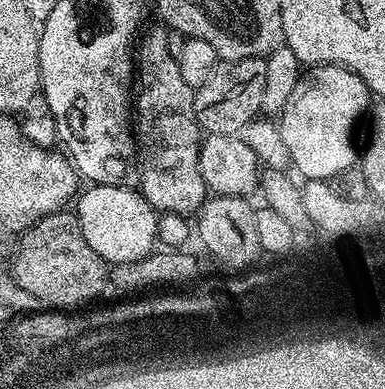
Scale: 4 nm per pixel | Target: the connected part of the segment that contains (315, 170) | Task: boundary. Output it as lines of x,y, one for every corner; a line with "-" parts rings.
315,69
312,75
304,74
299,79
296,87
292,91
291,99
281,110
281,130
283,140
291,154
290,162
293,167
303,174
307,179
334,180
344,172
352,170
351,162
356,162
355,143
351,140
351,134
355,131
355,122
359,119
359,114
367,107
369,92
365,81
357,77
353,72
346,69
335,69
332,75
322,75
322,70

